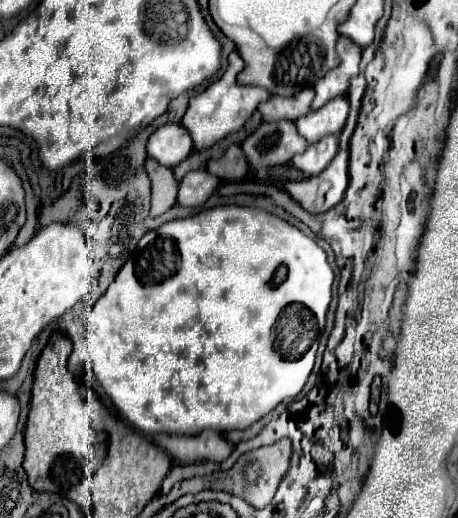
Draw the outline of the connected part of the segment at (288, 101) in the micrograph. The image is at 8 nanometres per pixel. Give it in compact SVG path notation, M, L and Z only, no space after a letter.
M305 88L301 92L297 92L297 96L271 96L267 102L259 104L257 110L261 112L263 120L267 122L277 122L277 120L297 120L301 116L305 116L311 110L311 100L313 100L315 92L313 88Z

